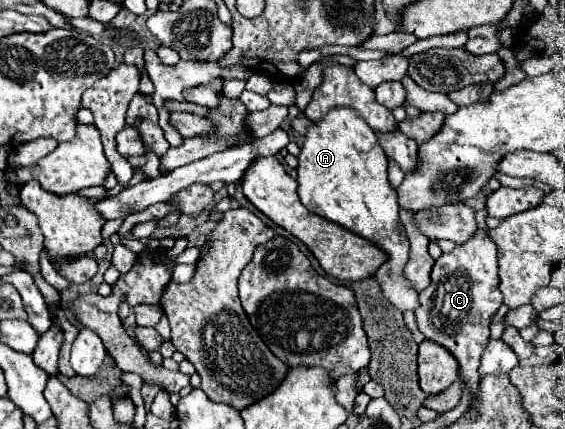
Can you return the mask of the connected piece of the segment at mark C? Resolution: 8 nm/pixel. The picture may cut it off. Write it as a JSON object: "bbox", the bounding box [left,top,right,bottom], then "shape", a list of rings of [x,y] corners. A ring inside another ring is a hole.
{"bbox":[415,231,503,407],"shape":[[[475,231],[475,235],[465,243],[457,245],[451,253],[441,255],[431,271],[431,285],[419,293],[419,309],[415,311],[417,327],[425,339],[445,347],[455,355],[459,365],[459,377],[465,381],[471,393],[471,407],[475,407],[479,397],[479,359],[489,343],[489,323],[491,317],[503,303],[499,291],[497,273],[497,245],[485,235],[485,231]]]}

